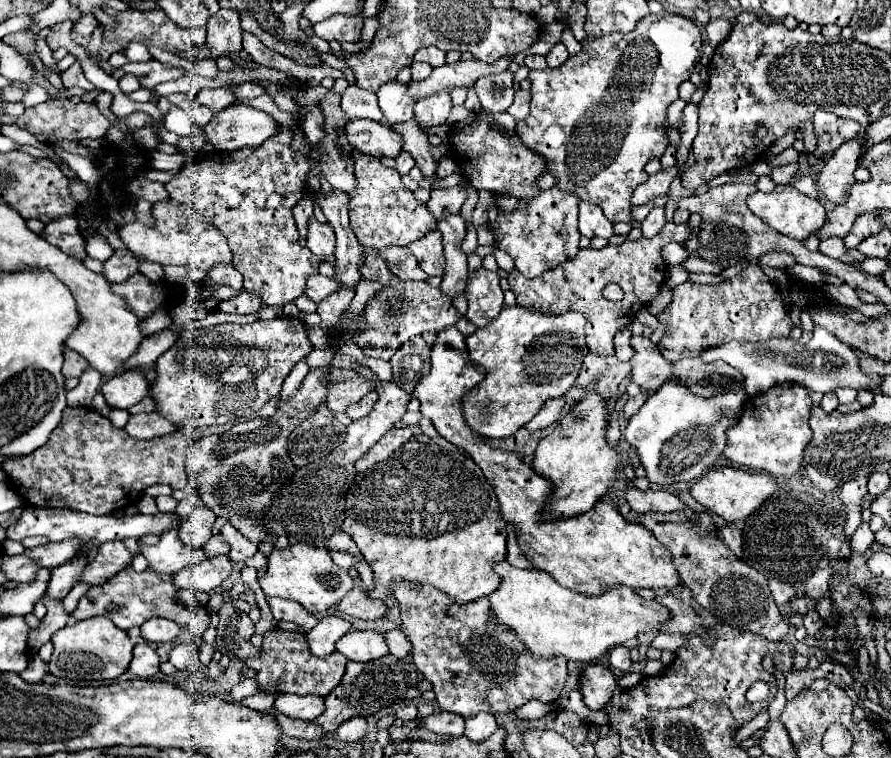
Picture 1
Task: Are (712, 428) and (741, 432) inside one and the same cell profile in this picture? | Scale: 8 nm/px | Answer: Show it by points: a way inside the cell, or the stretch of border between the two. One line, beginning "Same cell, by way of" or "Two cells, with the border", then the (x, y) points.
Two cells, with the border (724, 454), (724, 449), (728, 445), (728, 429), (734, 427), (740, 420), (747, 396)

